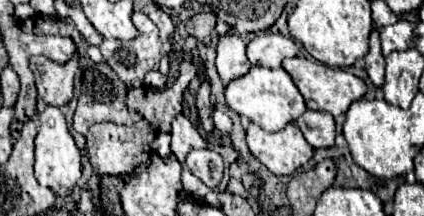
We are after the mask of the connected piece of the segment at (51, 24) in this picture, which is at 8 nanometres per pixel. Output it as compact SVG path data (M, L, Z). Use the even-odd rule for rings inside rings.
M55 17L37 19L35 21L35 33L63 33L63 35L69 35L76 45L83 40L81 33L71 23L55 19Z

